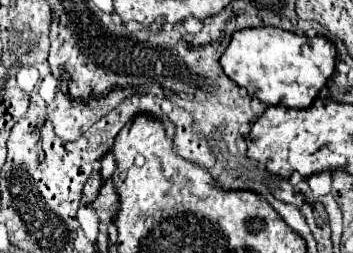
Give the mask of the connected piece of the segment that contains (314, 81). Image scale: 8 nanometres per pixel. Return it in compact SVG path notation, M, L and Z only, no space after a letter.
M246 28L232 34L220 64L230 80L268 106L308 108L334 72L336 48L322 36L296 36L280 28Z

